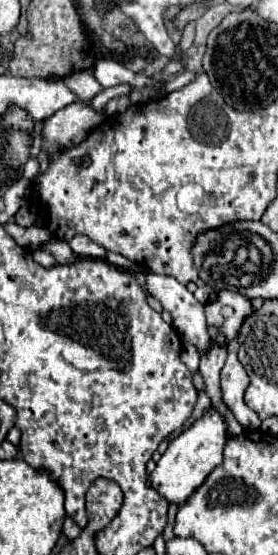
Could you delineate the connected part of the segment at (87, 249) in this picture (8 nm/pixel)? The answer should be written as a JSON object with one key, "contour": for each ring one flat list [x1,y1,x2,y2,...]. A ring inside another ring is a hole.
{"contour":[[75,236,71,242,69,242,71,250,75,252,75,256,79,258,93,258,93,260,105,260,107,256,107,250,99,244,95,244,93,240,89,240,87,236]]}

